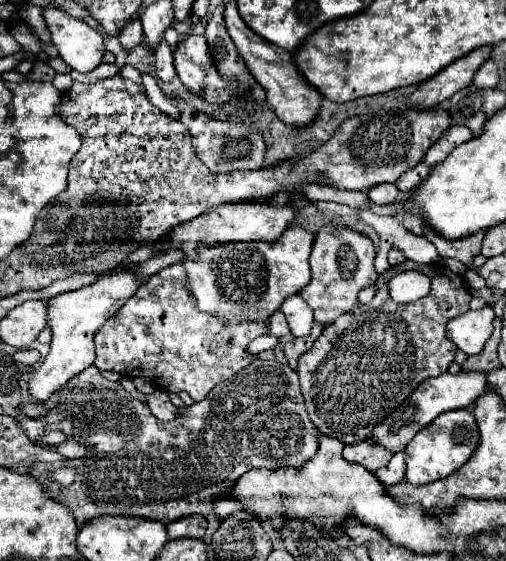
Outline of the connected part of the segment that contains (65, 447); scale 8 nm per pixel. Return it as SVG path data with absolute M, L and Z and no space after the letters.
M67 439L65 443L61 443L59 447L45 447L45 449L51 449L51 451L57 451L69 459L79 459L79 457L87 457L89 455L89 449L85 449L85 445L79 445L75 443L73 439Z

